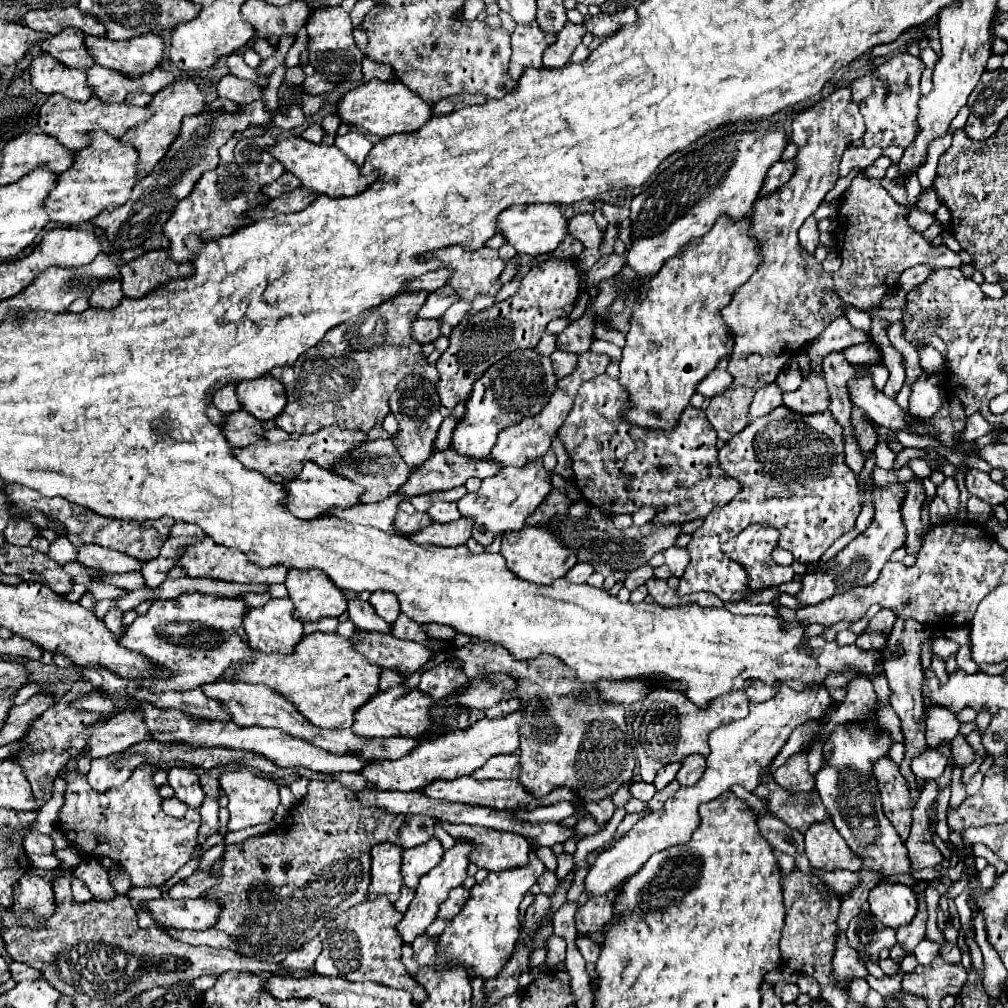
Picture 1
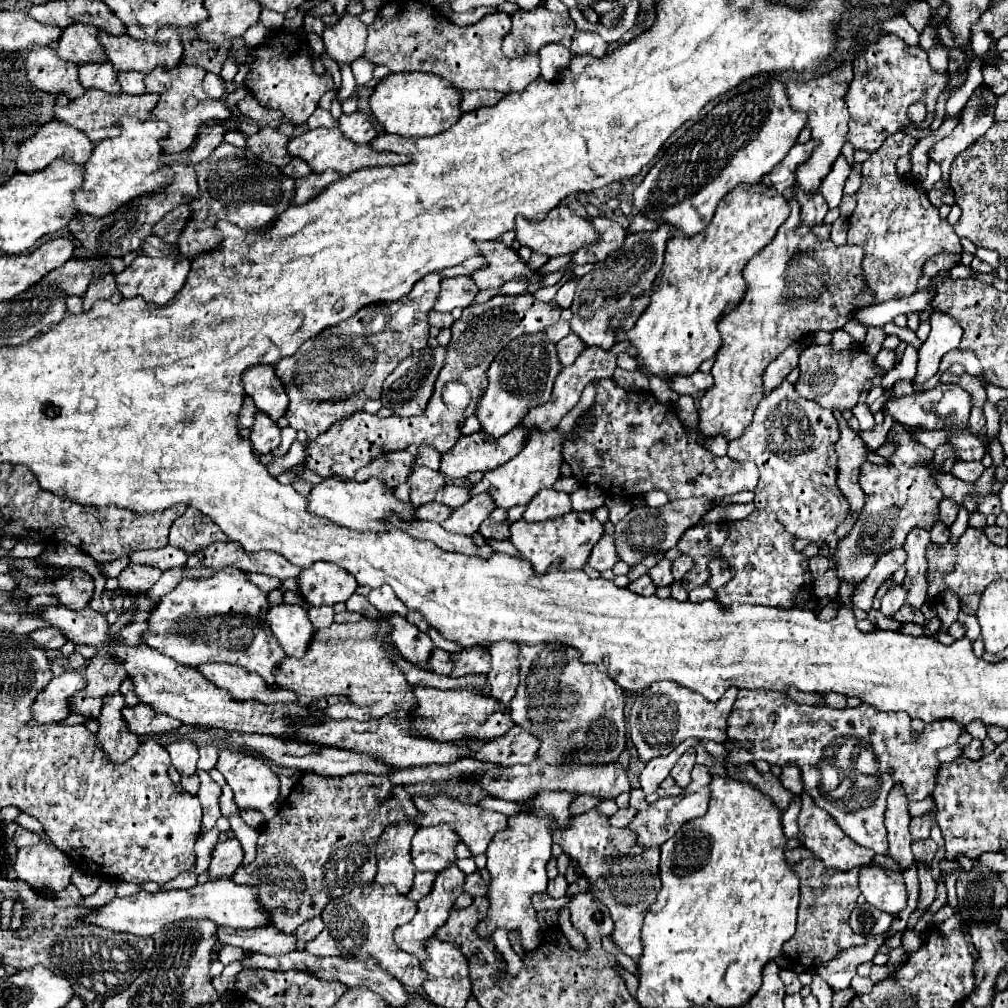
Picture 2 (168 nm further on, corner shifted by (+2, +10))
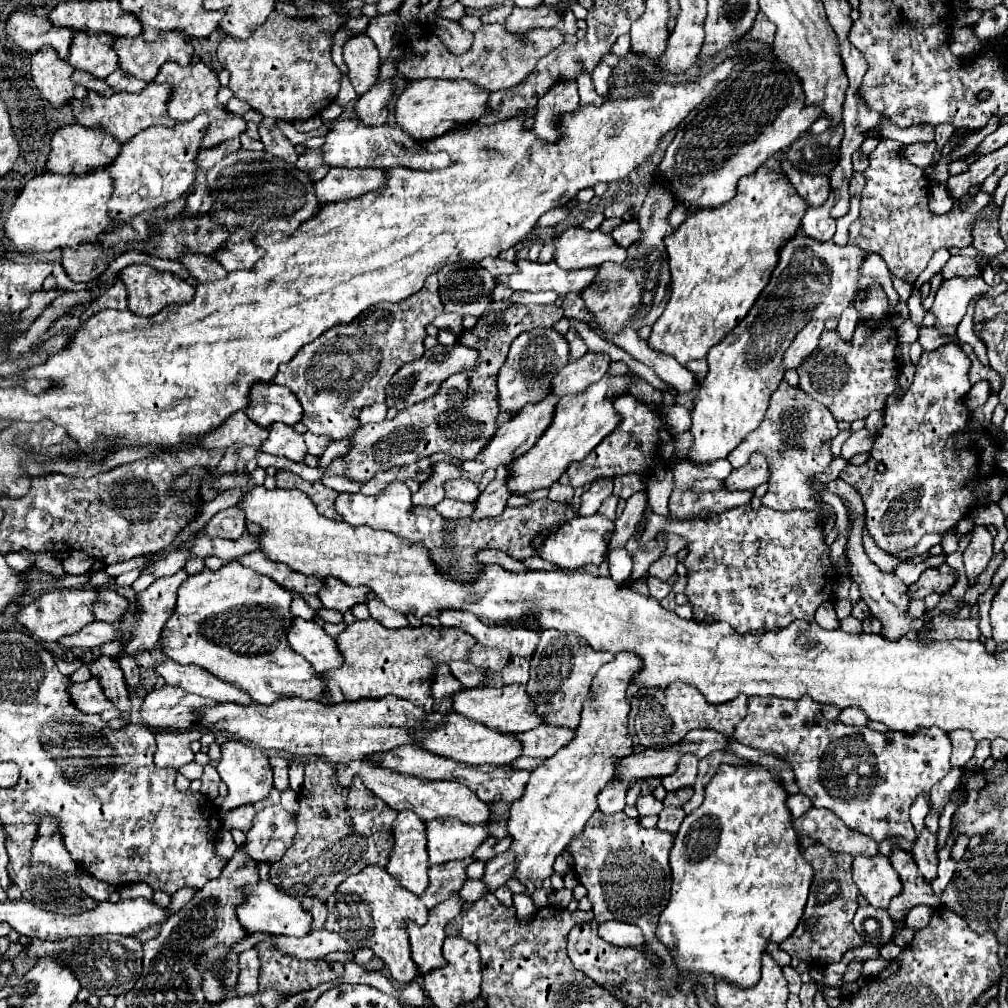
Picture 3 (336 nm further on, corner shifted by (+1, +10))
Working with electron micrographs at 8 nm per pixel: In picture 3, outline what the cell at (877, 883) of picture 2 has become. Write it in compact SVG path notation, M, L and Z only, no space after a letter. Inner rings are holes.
M880 853L874 857L856 855L852 871L854 871L854 883L858 885L860 893L872 907L886 909L892 897L900 893L902 887L900 877L886 855Z

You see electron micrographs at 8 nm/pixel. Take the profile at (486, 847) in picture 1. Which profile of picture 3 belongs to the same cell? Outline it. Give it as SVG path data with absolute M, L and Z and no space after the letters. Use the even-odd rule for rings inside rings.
M365 760L336 763L334 771L343 787L350 786L353 778L358 775L362 779L362 783L366 787L370 787L370 791L374 791L372 795L376 795L378 799L382 799L388 807L392 807L396 811L408 809L426 821L436 819L436 817L456 817L456 787L444 787L444 783L440 783L440 781L430 781L430 779L420 779L414 775L396 773L390 769L384 769L382 765L375 762Z

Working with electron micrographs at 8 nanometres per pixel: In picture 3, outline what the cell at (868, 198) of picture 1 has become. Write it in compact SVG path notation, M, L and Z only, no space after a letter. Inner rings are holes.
M880 139L878 147L868 155L870 165L864 171L866 187L862 189L860 217L848 229L848 243L858 245L868 255L880 255L896 277L914 283L926 269L936 249L962 249L972 245L972 227L980 211L990 203L992 195L980 191L966 209L956 209L954 205L952 211L934 215L928 209L928 179L924 177L924 171L912 163L904 163L904 159L898 155L898 149L900 143L892 139Z

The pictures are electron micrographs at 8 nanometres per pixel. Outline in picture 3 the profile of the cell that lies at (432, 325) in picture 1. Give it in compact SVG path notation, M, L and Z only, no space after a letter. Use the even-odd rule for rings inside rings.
M442 313L440 317L434 319L434 325L438 329L448 329L452 331L454 335L460 335L464 329L462 329L462 317L456 315L456 313Z

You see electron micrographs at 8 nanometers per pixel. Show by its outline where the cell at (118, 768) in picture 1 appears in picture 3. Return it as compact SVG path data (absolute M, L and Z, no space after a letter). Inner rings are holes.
M100 655L92 663L88 663L88 669L90 669L90 673L94 677L100 679L104 691L108 691L108 695L112 699L112 705L116 709L124 711L124 719L130 719L132 703L130 703L130 697L128 697L128 691L126 691L126 683L124 683L124 675L122 675L122 669L118 667L118 663L112 661L106 655Z

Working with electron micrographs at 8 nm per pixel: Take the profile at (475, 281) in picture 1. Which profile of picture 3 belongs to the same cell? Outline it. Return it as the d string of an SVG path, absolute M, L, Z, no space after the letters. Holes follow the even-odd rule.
M528 259L516 261L518 271L496 279L500 285L506 285L514 291L556 291L558 295L566 293L582 293L596 281L596 271L584 269L584 271L564 271L556 265L556 261L550 261L546 265L530 263Z

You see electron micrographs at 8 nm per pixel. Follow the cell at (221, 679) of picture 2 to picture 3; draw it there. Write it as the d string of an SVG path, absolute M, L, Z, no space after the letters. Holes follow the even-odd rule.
M166 659L156 665L156 673L174 687L180 687L188 693L196 693L202 697L218 699L220 703L238 703L238 705L252 705L254 701L250 695L244 695L234 685L216 679L212 673L204 671L202 667L186 667L172 659Z

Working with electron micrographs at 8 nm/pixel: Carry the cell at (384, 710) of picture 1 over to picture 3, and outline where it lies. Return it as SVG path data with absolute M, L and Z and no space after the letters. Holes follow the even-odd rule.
M506 685L506 687L476 687L476 689L464 689L454 697L454 711L484 723L486 727L500 729L500 731L512 731L522 733L538 727L544 717L536 713L536 703L526 691L526 685Z

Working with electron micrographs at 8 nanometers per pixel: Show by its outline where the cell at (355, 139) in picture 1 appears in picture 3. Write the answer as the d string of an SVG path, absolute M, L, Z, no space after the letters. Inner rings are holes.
M378 79L364 95L360 95L356 105L356 119L366 123L368 127L384 125L390 113L390 101L394 97L394 91L394 79Z

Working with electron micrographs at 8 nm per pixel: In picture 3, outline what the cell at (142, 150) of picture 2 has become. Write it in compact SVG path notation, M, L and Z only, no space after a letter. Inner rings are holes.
M196 115L192 121L178 123L174 129L160 125L148 127L124 143L116 161L108 165L108 173L114 179L110 215L116 221L130 221L136 215L152 213L156 207L182 197L196 179L196 157L202 149L208 123L208 115Z

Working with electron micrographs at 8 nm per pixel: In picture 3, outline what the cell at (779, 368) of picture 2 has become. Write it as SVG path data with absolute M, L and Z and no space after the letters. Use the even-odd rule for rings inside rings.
M814 319L812 323L808 323L796 335L796 339L792 341L792 347L788 347L788 351L784 355L784 367L796 369L800 363L804 363L804 359L808 359L808 355L812 355L812 351L818 347L822 331L824 331L824 321Z

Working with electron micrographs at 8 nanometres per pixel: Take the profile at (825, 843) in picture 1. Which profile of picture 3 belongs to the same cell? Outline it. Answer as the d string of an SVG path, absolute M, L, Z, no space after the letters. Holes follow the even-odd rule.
M812 807L808 813L804 813L800 819L794 821L794 829L800 835L808 835L816 839L820 845L832 849L834 853L850 853L850 855L878 853L878 843L874 839L846 827L842 819L828 809Z

